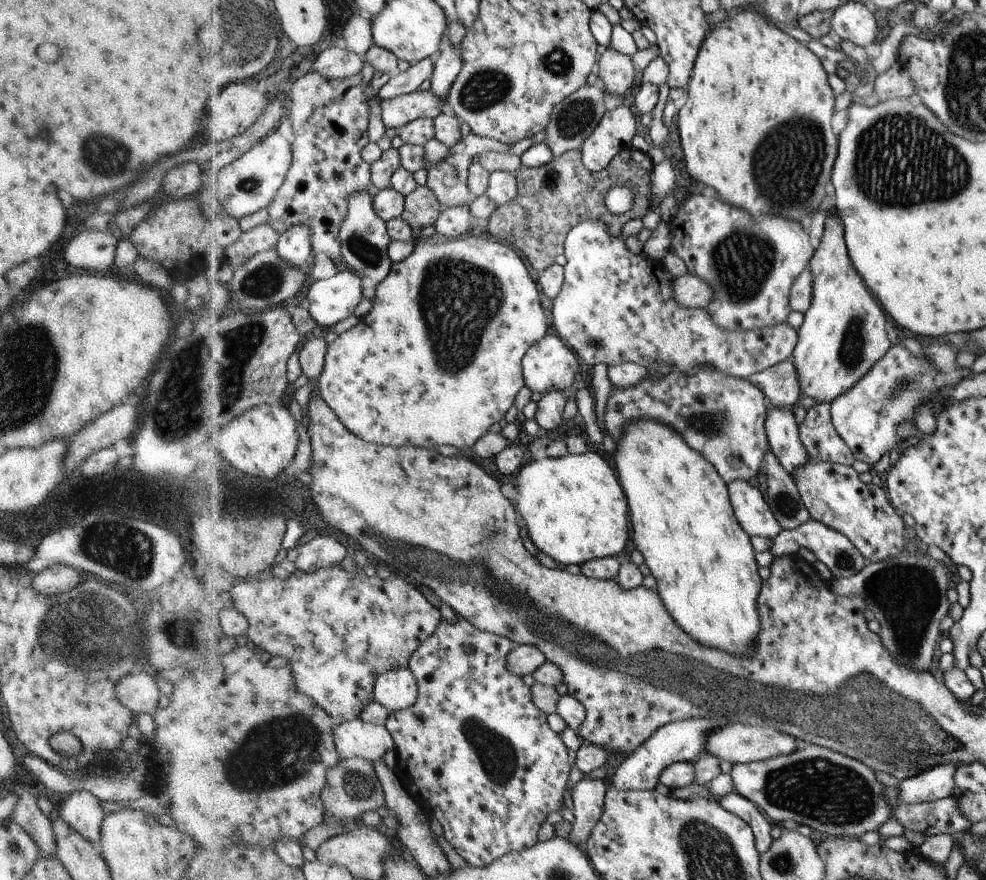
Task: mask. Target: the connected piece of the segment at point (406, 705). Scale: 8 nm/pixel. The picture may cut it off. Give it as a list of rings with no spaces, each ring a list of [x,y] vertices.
[[[410,667],[392,669],[380,676],[375,696],[391,713],[413,708],[420,697],[418,678]]]

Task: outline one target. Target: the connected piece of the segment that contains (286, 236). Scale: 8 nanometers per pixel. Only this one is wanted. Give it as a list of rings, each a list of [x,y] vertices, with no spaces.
[[[300,223],[286,231],[280,239],[278,250],[291,267],[306,266],[308,258],[312,256],[314,229],[308,223]]]

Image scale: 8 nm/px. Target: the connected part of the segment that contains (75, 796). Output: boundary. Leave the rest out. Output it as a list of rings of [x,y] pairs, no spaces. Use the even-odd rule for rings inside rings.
[[[73,791],[70,798],[65,801],[60,811],[60,820],[68,824],[68,828],[76,830],[76,834],[80,834],[86,842],[97,844],[100,841],[101,824],[104,820],[105,814],[102,810],[101,800],[96,798],[94,794],[86,791]]]

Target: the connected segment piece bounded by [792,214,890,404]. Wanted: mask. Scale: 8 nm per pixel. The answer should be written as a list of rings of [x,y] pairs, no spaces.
[[[838,215],[825,218],[823,235],[819,247],[815,250],[810,262],[810,272],[814,276],[814,296],[811,308],[803,313],[804,320],[798,331],[798,346],[794,350],[794,361],[800,379],[801,394],[811,396],[820,403],[831,403],[854,387],[860,379],[870,371],[890,348],[890,340],[886,334],[886,316],[878,306],[876,298],[868,290],[868,285],[860,276],[854,264],[850,264],[846,250],[846,229]]]

